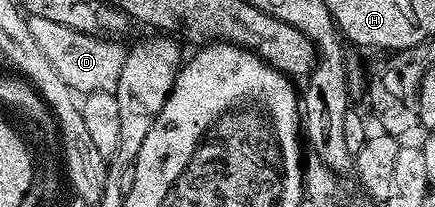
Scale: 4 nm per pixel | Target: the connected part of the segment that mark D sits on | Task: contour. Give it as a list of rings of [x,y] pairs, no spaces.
[[[30,16],[28,18],[28,28],[39,41],[39,47],[47,54],[47,59],[60,71],[61,76],[69,83],[69,86],[82,91],[111,92],[116,94],[119,83],[119,76],[123,71],[123,62],[128,55],[125,45],[121,45],[118,40],[108,39],[96,35],[79,33],[78,30],[70,29],[61,25],[57,21],[50,21],[45,17]]]

